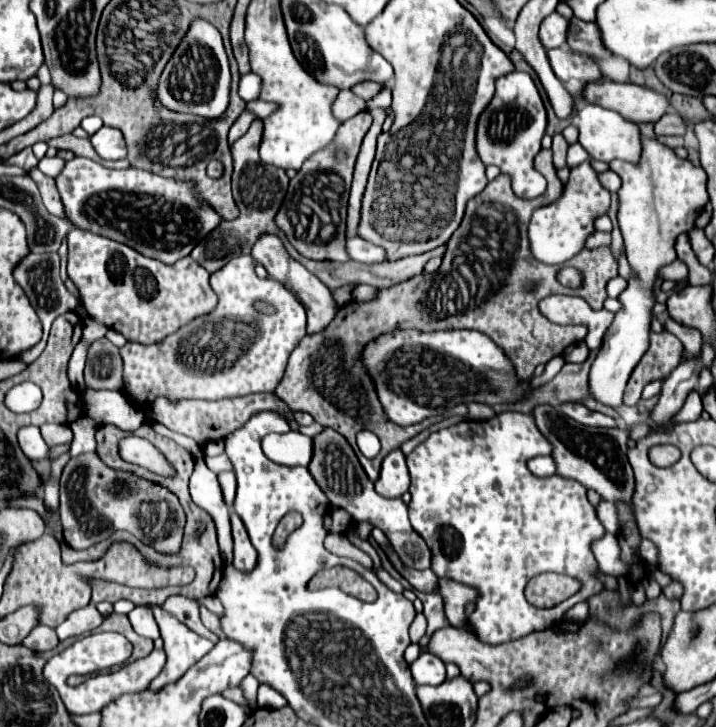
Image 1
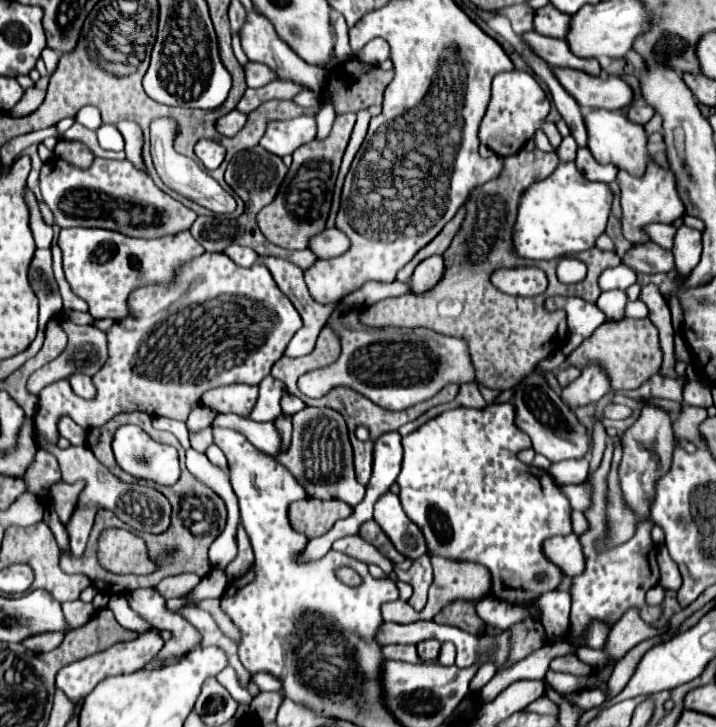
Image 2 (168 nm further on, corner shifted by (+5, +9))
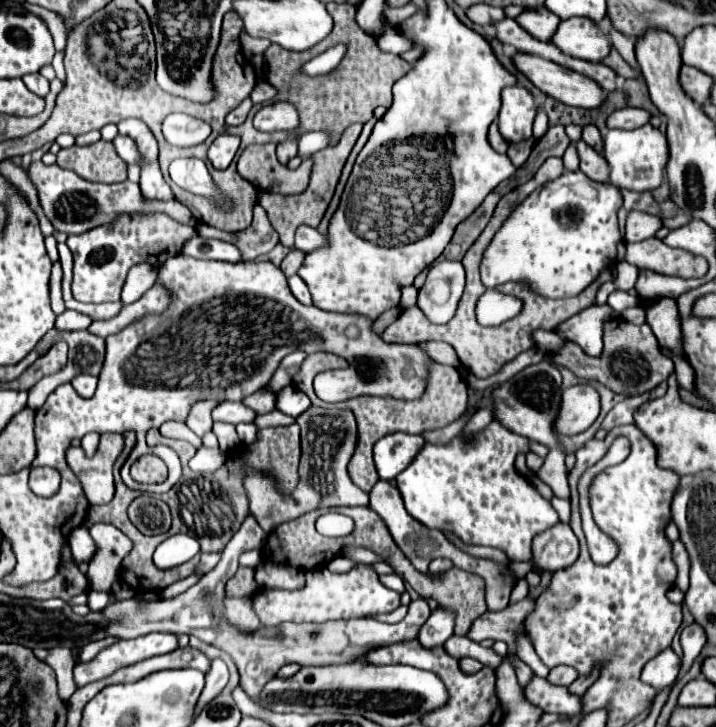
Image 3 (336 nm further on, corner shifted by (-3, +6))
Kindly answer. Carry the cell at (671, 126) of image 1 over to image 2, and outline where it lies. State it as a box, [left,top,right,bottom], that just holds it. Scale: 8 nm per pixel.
[626,104,654,124]

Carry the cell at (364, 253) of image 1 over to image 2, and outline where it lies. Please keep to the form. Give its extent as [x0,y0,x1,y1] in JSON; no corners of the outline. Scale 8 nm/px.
[310,228,350,258]

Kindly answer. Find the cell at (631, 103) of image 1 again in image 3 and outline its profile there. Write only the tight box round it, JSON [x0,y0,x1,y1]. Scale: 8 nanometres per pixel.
[514,53,606,109]

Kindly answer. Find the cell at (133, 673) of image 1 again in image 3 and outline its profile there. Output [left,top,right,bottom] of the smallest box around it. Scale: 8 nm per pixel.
[74,633,178,687]

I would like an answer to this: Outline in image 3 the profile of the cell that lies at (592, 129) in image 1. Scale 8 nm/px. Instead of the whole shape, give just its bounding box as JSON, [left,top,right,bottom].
[604,123,668,191]

